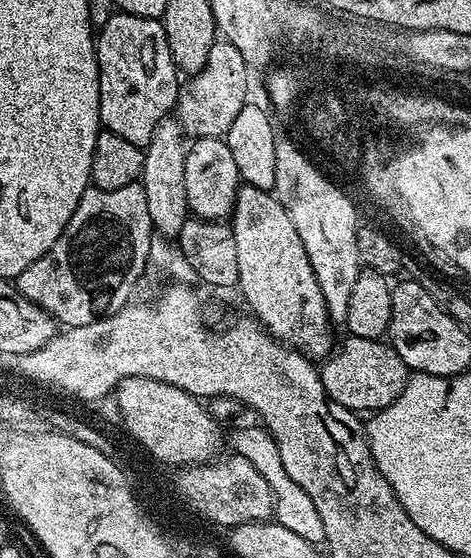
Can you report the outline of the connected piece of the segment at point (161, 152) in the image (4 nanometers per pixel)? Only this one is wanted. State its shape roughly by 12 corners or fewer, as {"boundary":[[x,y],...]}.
{"boundary":[[177,119],[156,126],[140,181],[157,235],[188,218],[188,137]]}

